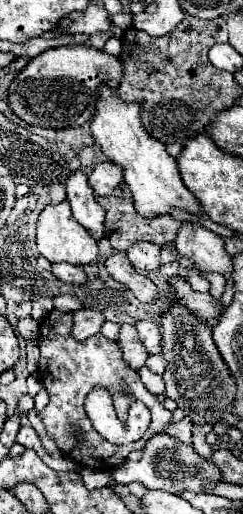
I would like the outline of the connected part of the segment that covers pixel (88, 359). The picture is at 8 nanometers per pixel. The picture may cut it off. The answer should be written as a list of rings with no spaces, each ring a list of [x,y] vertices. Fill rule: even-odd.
[[[52,310],[40,322],[38,376],[40,376],[44,388],[50,394],[50,402],[42,412],[38,412],[38,416],[42,418],[48,436],[56,442],[56,446],[66,456],[70,456],[72,460],[76,460],[80,464],[90,462],[90,468],[96,468],[96,466],[92,466],[92,462],[96,464],[96,460],[100,460],[102,466],[106,464],[106,468],[114,468],[116,464],[124,462],[132,450],[142,450],[144,444],[154,434],[160,434],[164,430],[164,426],[172,422],[172,412],[166,410],[162,404],[158,404],[156,396],[150,394],[144,388],[144,384],[140,380],[140,374],[134,374],[134,370],[126,370],[126,366],[122,366],[122,354],[120,354],[118,344],[114,340],[108,340],[106,336],[90,336],[88,340],[78,342],[78,340],[74,340],[70,336],[70,324],[72,324],[72,314],[70,312],[60,314],[56,310]],[[94,386],[108,386],[110,388],[115,410],[120,419],[121,417],[127,417],[127,410],[134,400],[140,400],[150,408],[152,422],[150,422],[146,434],[138,442],[118,446],[118,444],[108,442],[106,438],[102,438],[94,430],[94,426],[92,426],[92,422],[90,422],[90,418],[88,418],[88,414],[84,410],[84,398]],[[125,387],[128,389],[128,395],[123,392]],[[74,426],[80,426],[82,432],[84,432],[84,442],[82,444],[78,444],[74,440],[74,436],[72,436]]]

